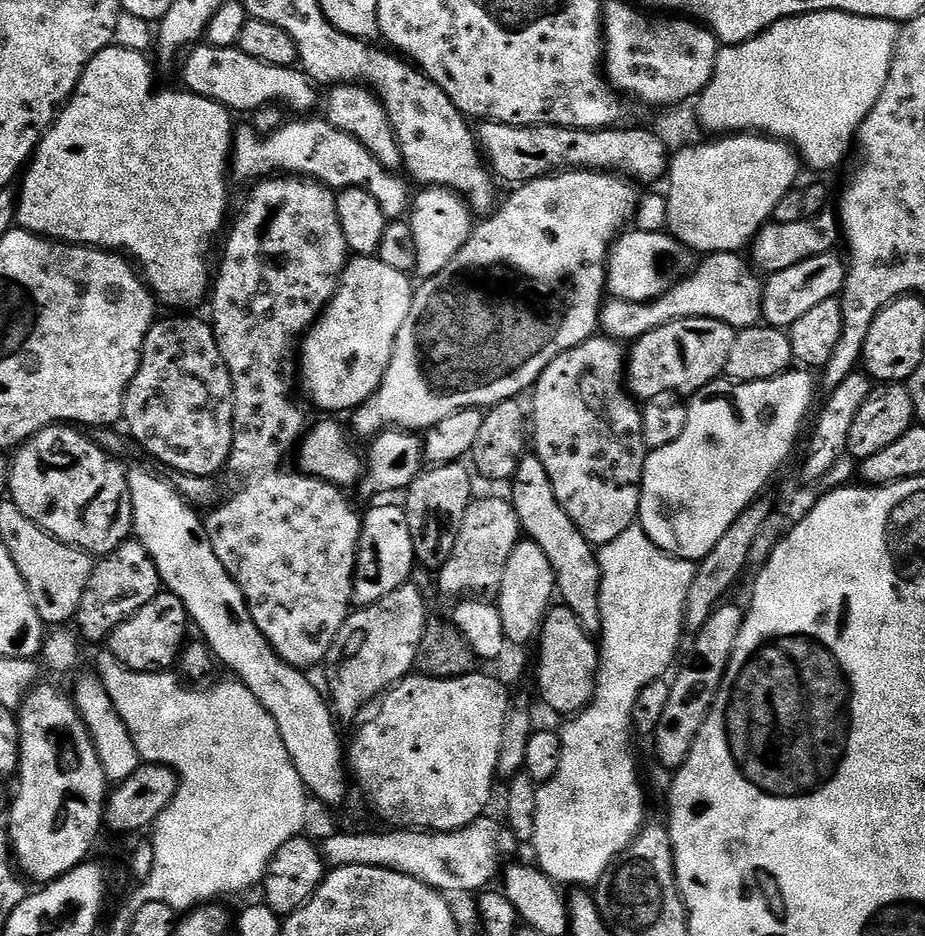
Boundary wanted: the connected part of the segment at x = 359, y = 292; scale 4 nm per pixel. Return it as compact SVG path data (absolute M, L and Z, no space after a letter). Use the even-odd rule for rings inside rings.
M356 256L349 259L340 276L336 293L332 295L327 308L320 313L320 319L308 329L308 335L304 337L298 352L299 387L300 384L304 387L305 394L324 414L351 413L380 389L386 366L392 357L396 335L398 330L402 330L402 322L406 322L406 314L410 314L414 284L408 280L409 273L391 269L376 256Z

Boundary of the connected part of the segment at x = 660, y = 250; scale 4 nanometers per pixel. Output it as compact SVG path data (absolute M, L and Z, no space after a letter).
M625 231L617 236L608 249L606 261L606 292L613 300L625 300L635 304L651 304L673 286L691 276L694 271L693 253L679 244L667 231Z

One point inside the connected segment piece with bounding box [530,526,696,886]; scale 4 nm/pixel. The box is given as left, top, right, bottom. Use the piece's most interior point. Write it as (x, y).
(589, 814)

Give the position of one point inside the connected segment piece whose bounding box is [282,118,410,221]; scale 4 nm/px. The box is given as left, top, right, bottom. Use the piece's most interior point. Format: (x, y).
(313, 149)

